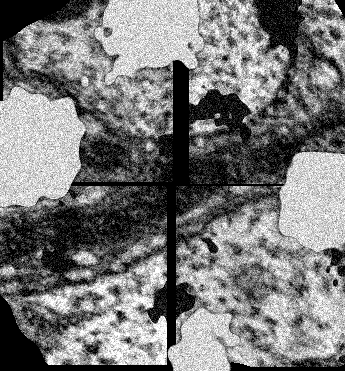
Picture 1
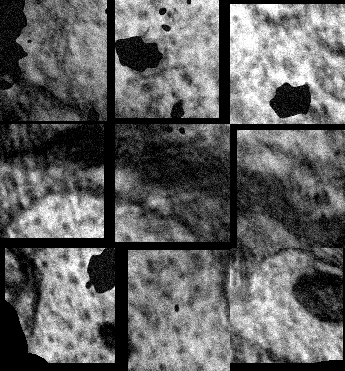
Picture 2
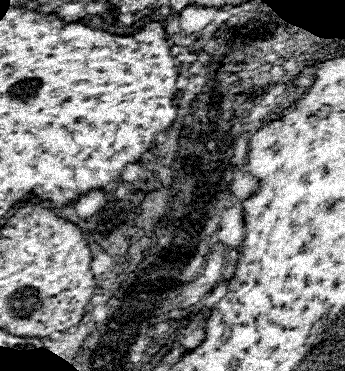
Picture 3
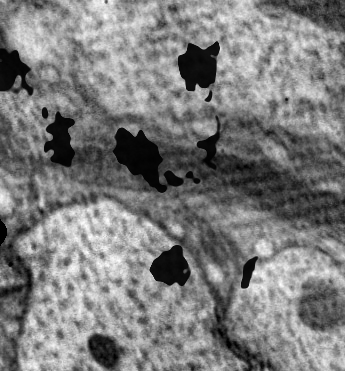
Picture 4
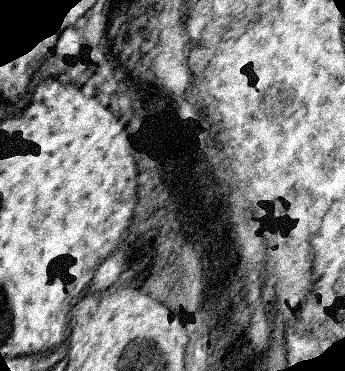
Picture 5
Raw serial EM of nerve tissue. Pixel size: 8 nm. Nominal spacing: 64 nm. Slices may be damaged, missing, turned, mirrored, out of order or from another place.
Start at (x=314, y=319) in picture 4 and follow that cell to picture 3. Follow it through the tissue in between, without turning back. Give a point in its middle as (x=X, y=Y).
(x=31, y=279)

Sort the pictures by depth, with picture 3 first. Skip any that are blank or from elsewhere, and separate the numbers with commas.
3, 4, 1, 5, 2

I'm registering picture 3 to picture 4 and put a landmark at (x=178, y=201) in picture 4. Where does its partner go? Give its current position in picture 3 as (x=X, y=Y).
(x=158, y=186)

